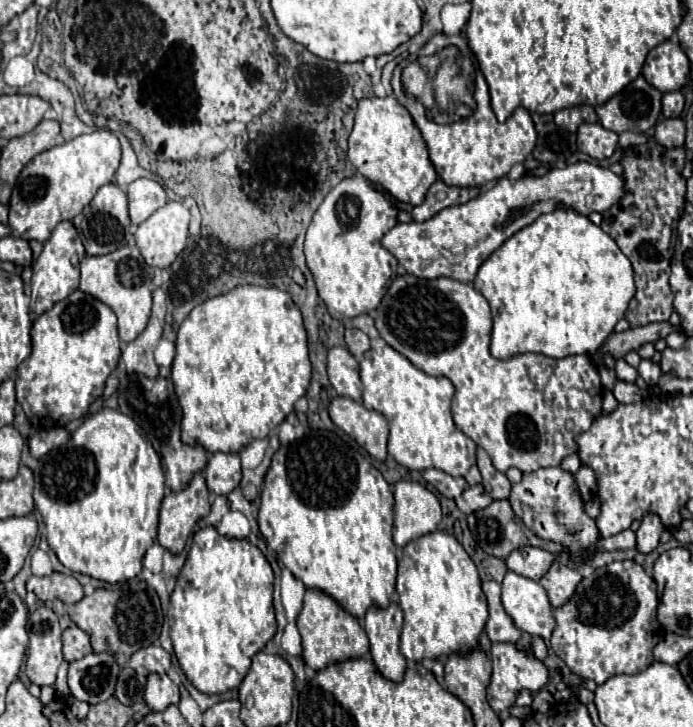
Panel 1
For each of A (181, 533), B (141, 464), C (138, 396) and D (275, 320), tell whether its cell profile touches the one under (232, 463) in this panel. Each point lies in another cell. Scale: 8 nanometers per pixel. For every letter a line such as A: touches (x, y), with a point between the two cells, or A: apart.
A: touches (206, 483)
B: apart
C: touches (205, 462)
D: touches (223, 452)

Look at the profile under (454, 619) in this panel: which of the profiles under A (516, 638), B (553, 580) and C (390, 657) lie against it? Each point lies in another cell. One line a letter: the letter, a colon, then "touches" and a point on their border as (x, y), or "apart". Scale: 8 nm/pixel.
A: touches (487, 605)
B: apart
C: touches (400, 632)

